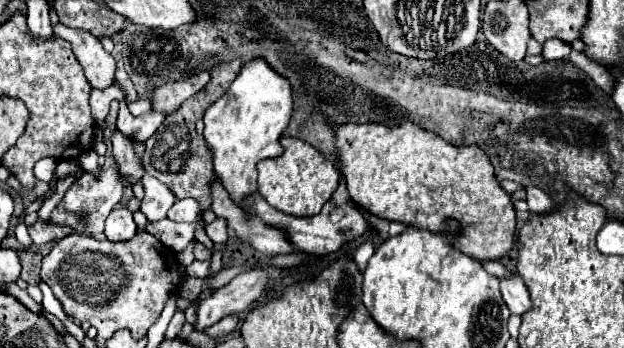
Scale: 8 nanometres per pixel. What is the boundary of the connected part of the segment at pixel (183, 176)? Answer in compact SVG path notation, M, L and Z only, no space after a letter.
M228 63L214 67L210 83L198 95L192 95L190 99L186 99L178 111L174 111L172 115L168 115L162 121L158 131L146 141L146 151L142 157L142 165L148 175L152 175L160 183L164 183L174 193L176 199L186 199L186 197L196 199L200 203L202 211L210 209L210 203L212 203L210 183L214 181L214 171L210 165L210 153L206 151L206 143L204 143L202 135L196 133L194 123L196 123L196 119L200 119L204 115L204 111L212 103L216 103L226 93L226 89L230 87L230 83L234 79L236 79L236 73L232 71L232 67Z

